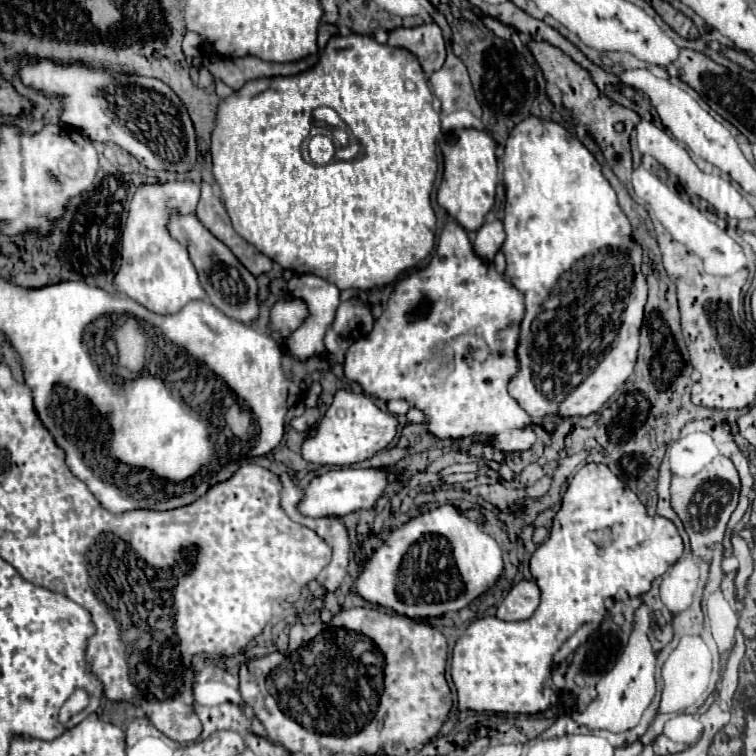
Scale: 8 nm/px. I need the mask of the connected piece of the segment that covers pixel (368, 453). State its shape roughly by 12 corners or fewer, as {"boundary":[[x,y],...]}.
{"boundary":[[339,390],[303,442],[313,464],[349,466],[393,440],[397,418]]}

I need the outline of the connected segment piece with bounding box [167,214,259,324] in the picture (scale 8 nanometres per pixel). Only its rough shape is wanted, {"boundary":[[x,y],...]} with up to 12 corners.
{"boundary":[[173,214],[211,304],[257,318],[257,280],[195,214]]}

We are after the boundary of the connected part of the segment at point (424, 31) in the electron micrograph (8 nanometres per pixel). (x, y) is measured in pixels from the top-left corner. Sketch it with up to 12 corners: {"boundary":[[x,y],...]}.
{"boundary":[[395,28],[389,46],[417,56],[425,74],[445,62],[441,28]]}

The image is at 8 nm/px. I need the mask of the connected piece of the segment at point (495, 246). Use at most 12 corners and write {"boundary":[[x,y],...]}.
{"boundary":[[487,222],[477,230],[475,254],[491,262],[505,242],[503,222]]}

